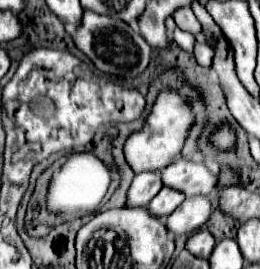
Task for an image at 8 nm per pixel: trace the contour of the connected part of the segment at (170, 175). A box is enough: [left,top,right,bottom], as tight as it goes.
[163,158,219,198]

